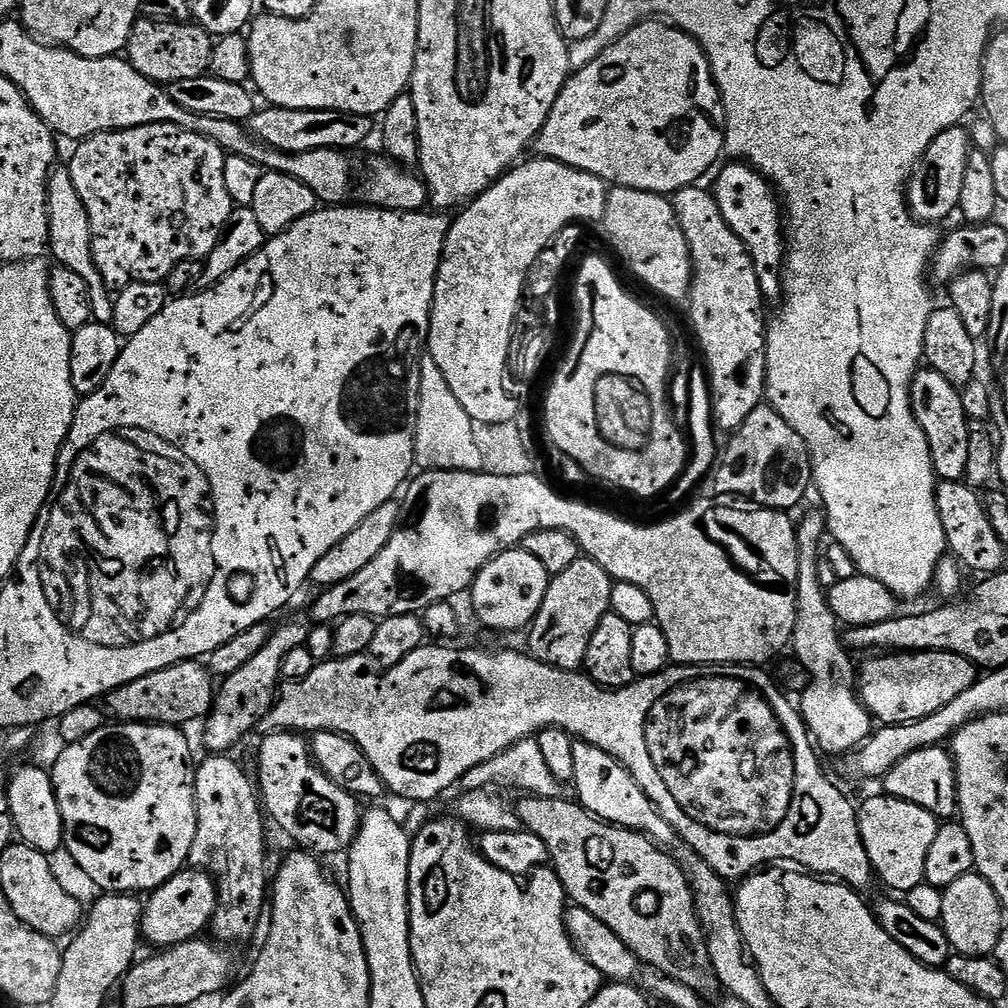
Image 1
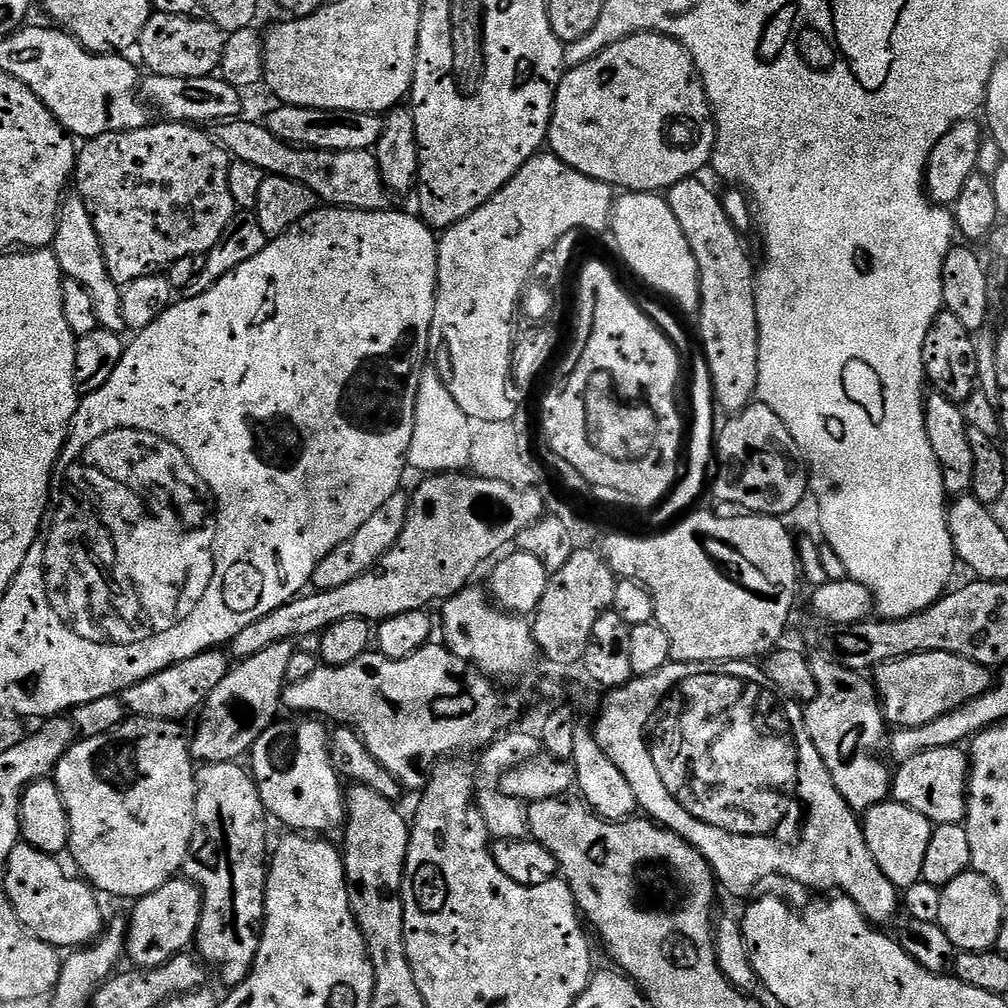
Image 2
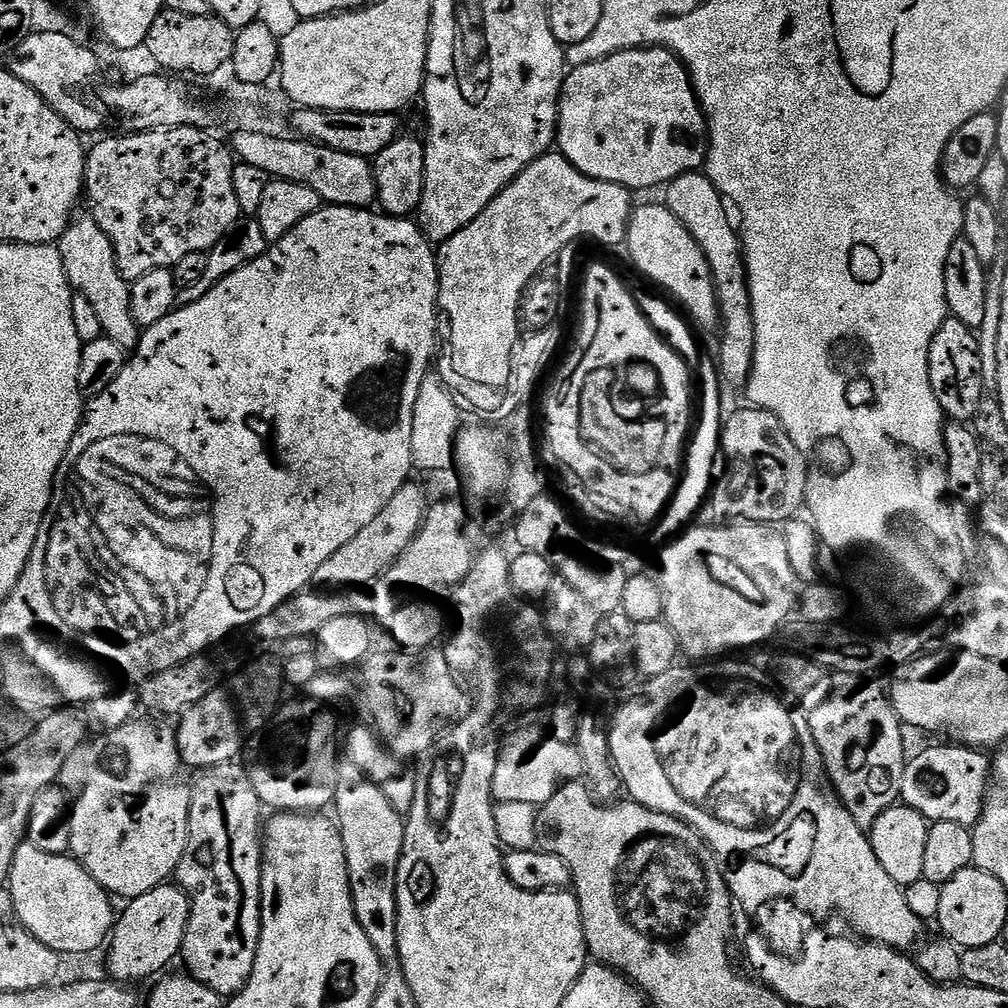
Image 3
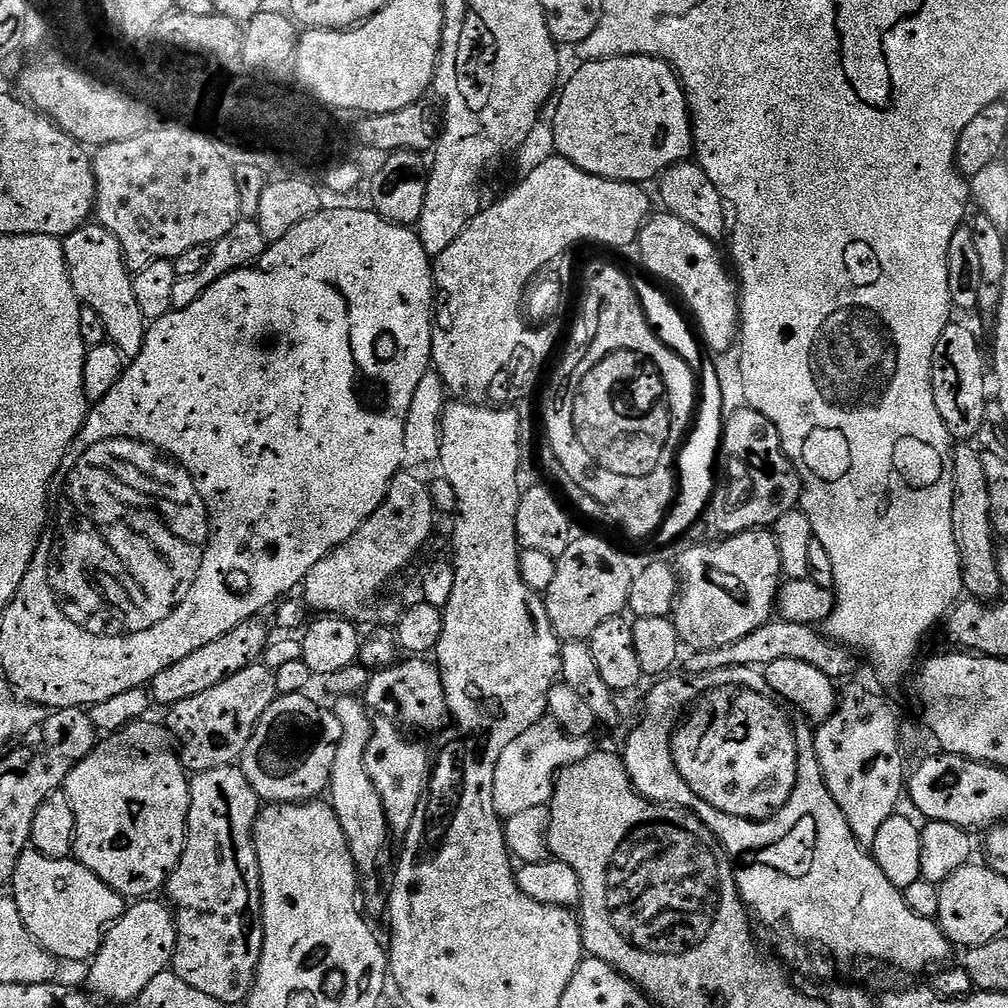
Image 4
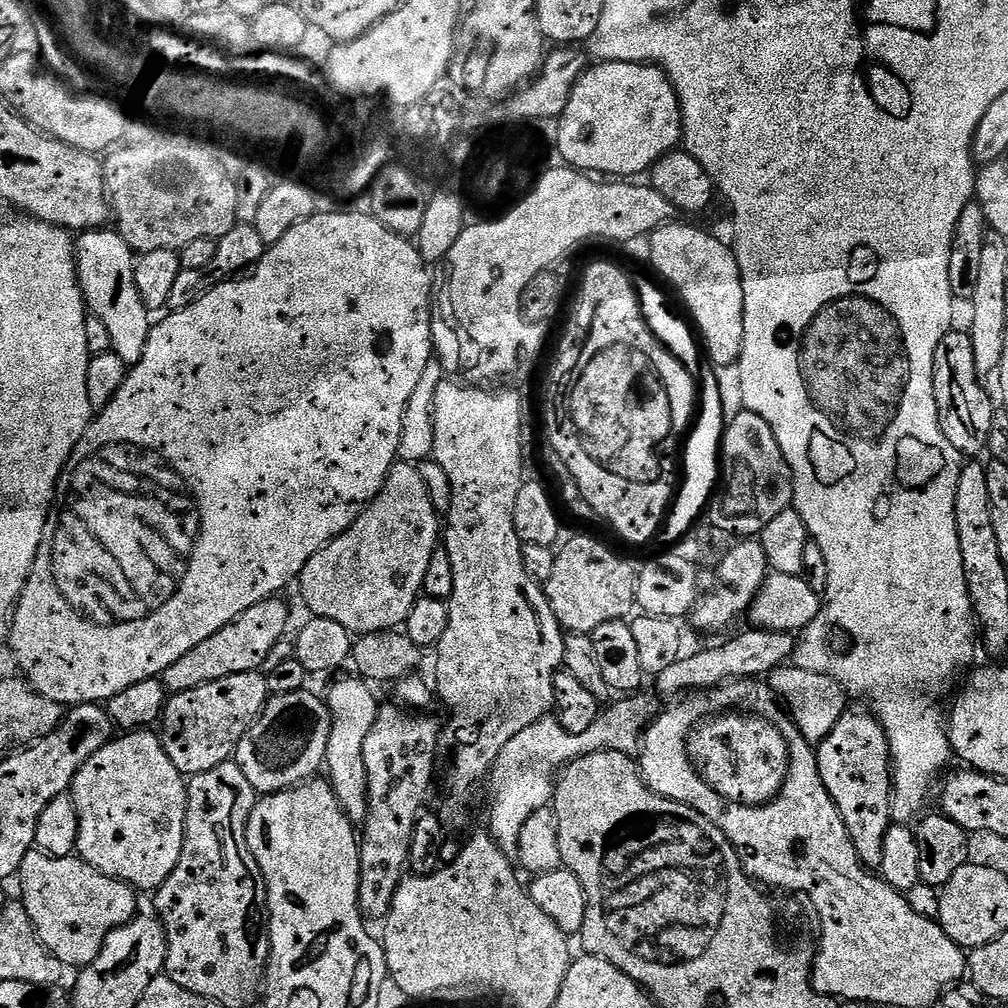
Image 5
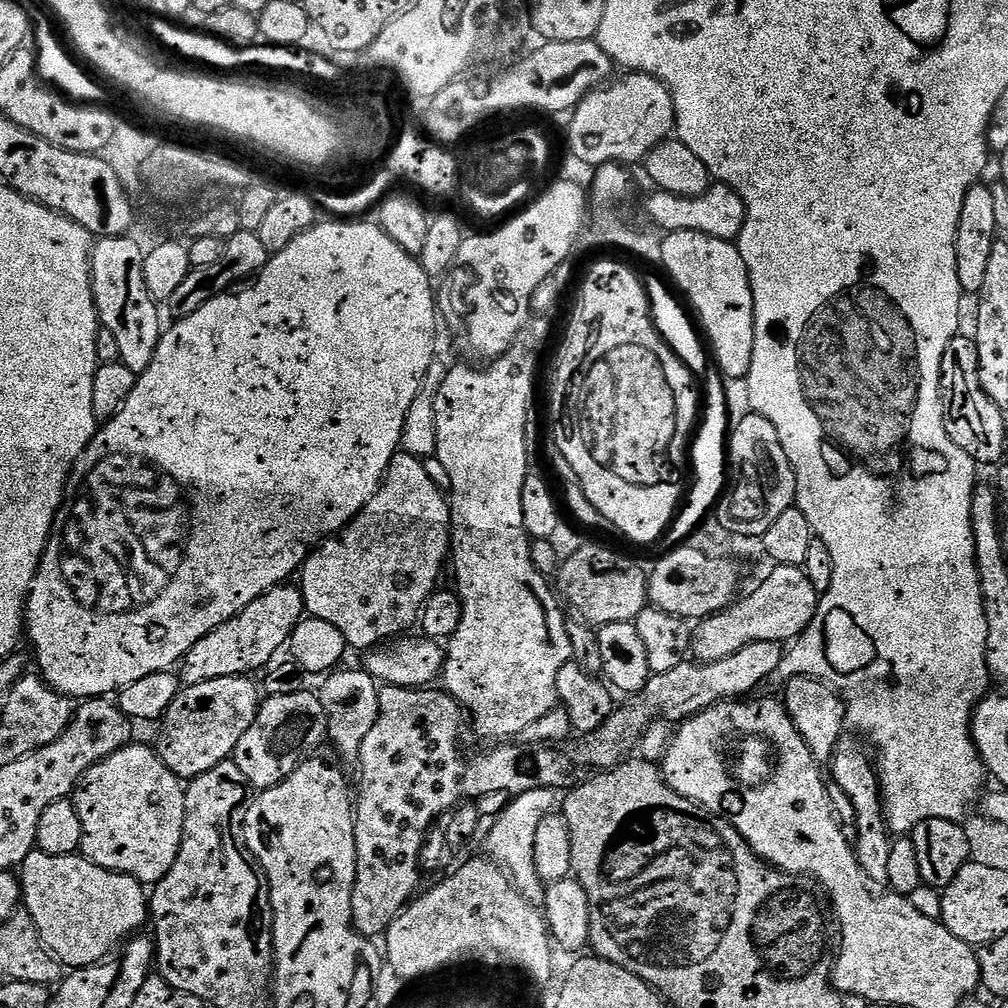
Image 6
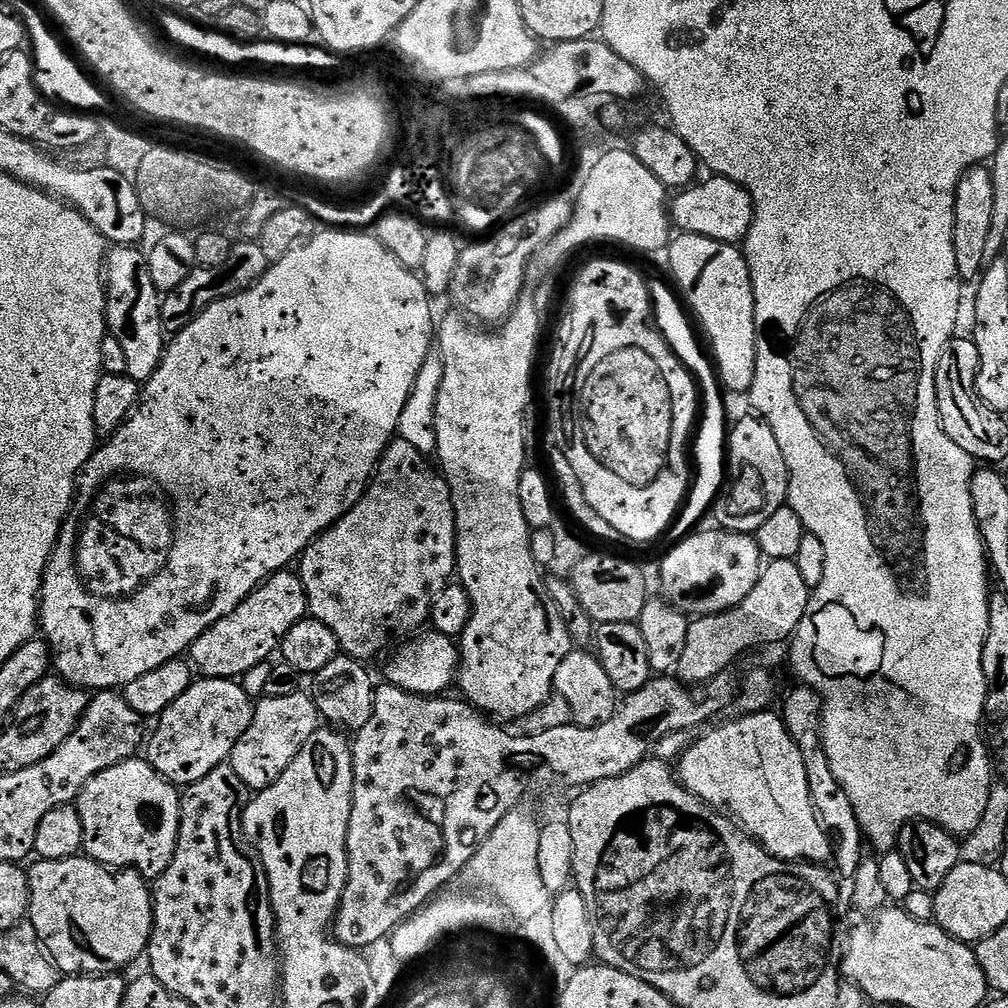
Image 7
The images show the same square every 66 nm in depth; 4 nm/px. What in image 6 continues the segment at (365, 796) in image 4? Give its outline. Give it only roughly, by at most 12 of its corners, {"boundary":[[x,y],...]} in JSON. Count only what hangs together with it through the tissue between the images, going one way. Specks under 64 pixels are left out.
{"boundary":[[359,667],[333,670],[318,695],[327,739],[352,762],[380,713]]}

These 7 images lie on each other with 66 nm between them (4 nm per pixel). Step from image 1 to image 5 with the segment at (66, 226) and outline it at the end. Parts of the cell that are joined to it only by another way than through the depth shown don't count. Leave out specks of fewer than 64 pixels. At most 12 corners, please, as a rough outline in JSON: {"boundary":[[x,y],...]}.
{"boundary":[[119,231],[79,233],[87,311],[131,366],[154,320],[138,294],[137,253]]}

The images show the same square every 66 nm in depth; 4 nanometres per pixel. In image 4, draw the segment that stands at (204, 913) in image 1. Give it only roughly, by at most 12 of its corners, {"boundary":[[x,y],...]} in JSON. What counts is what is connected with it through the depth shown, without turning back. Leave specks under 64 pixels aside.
{"boundary":[[137,899],[104,933],[87,985],[131,1005],[176,952],[163,899]]}

